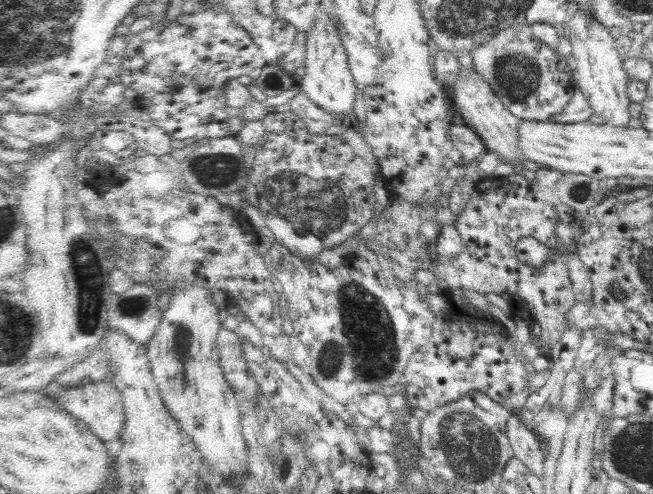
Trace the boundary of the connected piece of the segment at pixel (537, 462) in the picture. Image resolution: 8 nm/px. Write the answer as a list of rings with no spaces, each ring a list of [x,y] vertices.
[[[520,424],[520,428],[515,429],[508,425],[508,446],[512,452],[512,456],[518,458],[522,464],[537,476],[543,478],[546,474],[546,467],[544,464],[546,450],[543,441],[538,442],[535,438],[534,432],[527,431],[525,424]]]

